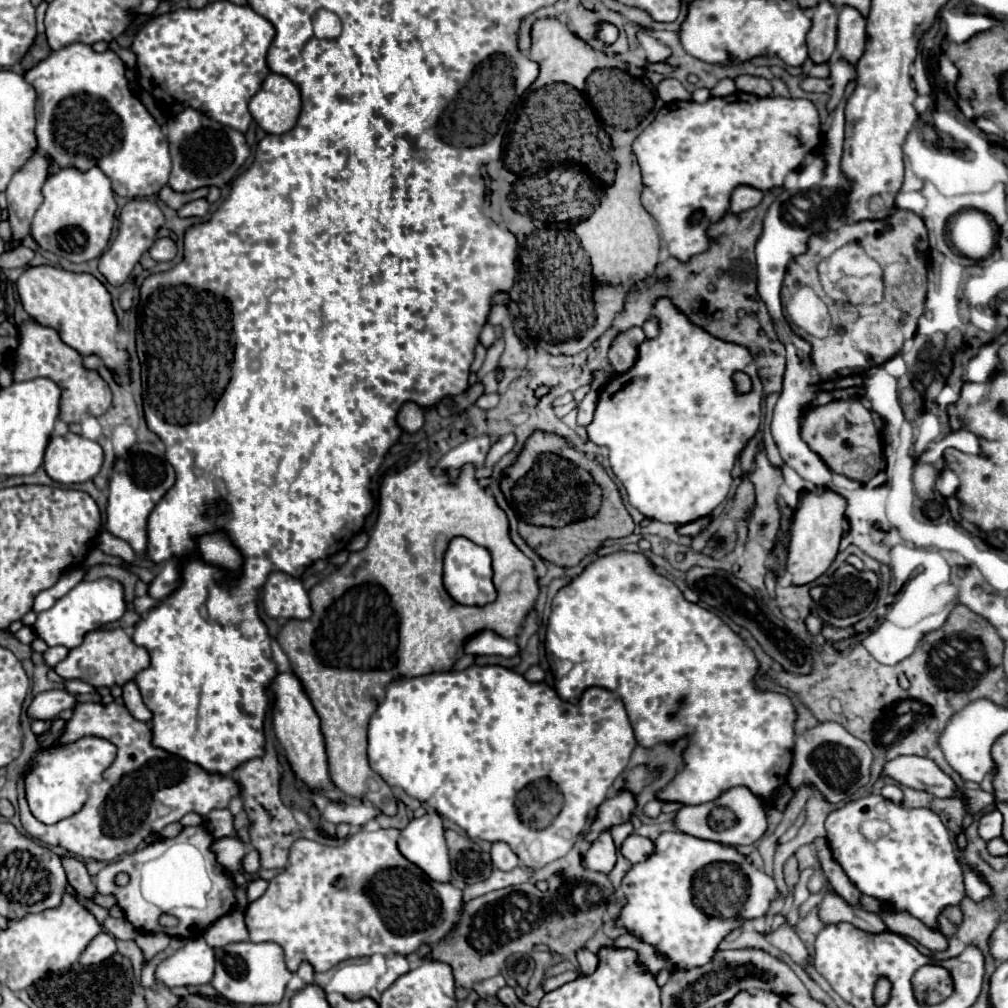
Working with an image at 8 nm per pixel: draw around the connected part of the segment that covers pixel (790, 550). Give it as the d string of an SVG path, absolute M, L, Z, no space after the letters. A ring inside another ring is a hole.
M819 489L819 491L801 491L799 507L793 515L791 525L791 537L787 547L787 571L793 575L795 585L805 585L817 579L821 573L829 569L833 563L839 541L843 535L843 517L845 517L845 499L831 491L831 489Z

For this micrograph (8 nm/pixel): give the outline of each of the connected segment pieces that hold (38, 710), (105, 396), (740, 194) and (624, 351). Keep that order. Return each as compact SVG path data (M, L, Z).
M51 689L51 691L43 691L39 693L31 707L29 707L29 715L33 719L53 719L57 717L61 711L71 709L77 703L75 695L65 691L65 689Z
M27 321L23 325L19 325L19 347L13 353L13 365L15 365L15 381L27 381L27 379L35 379L35 377L49 377L53 379L61 389L63 389L63 397L61 397L61 421L67 423L75 423L79 419L79 415L83 413L93 413L95 417L103 415L109 405L111 405L111 391L107 387L107 383L99 377L97 371L87 371L81 365L81 355L71 349L69 345L65 345L55 329L43 327L37 321Z
M741 185L731 195L731 207L729 207L729 211L741 213L741 211L753 209L753 207L757 207L761 203L761 199L763 199L763 191L755 189L755 187Z
M633 327L627 333L619 335L609 351L609 363L617 373L627 373L631 365L635 365L635 357L639 355L637 349L645 341L645 333L641 327Z

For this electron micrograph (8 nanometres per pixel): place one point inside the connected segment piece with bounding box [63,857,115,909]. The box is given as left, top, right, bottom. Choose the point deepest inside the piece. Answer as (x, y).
(76, 873)

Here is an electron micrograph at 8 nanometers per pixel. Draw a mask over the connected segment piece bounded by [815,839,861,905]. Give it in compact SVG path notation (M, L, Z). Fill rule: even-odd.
M815 839L815 851L817 851L817 859L823 867L823 873L829 881L829 885L851 905L859 905L859 889L855 889L855 885L851 885L849 877L843 873L841 865L831 857L831 851L829 851L829 845L825 839Z

